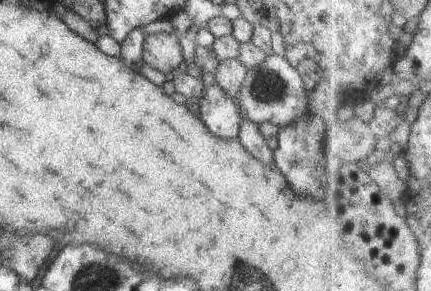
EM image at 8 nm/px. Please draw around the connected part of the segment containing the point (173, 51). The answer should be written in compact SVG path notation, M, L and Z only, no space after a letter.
M174 32L148 34L143 45L143 61L164 75L182 63L182 46Z

